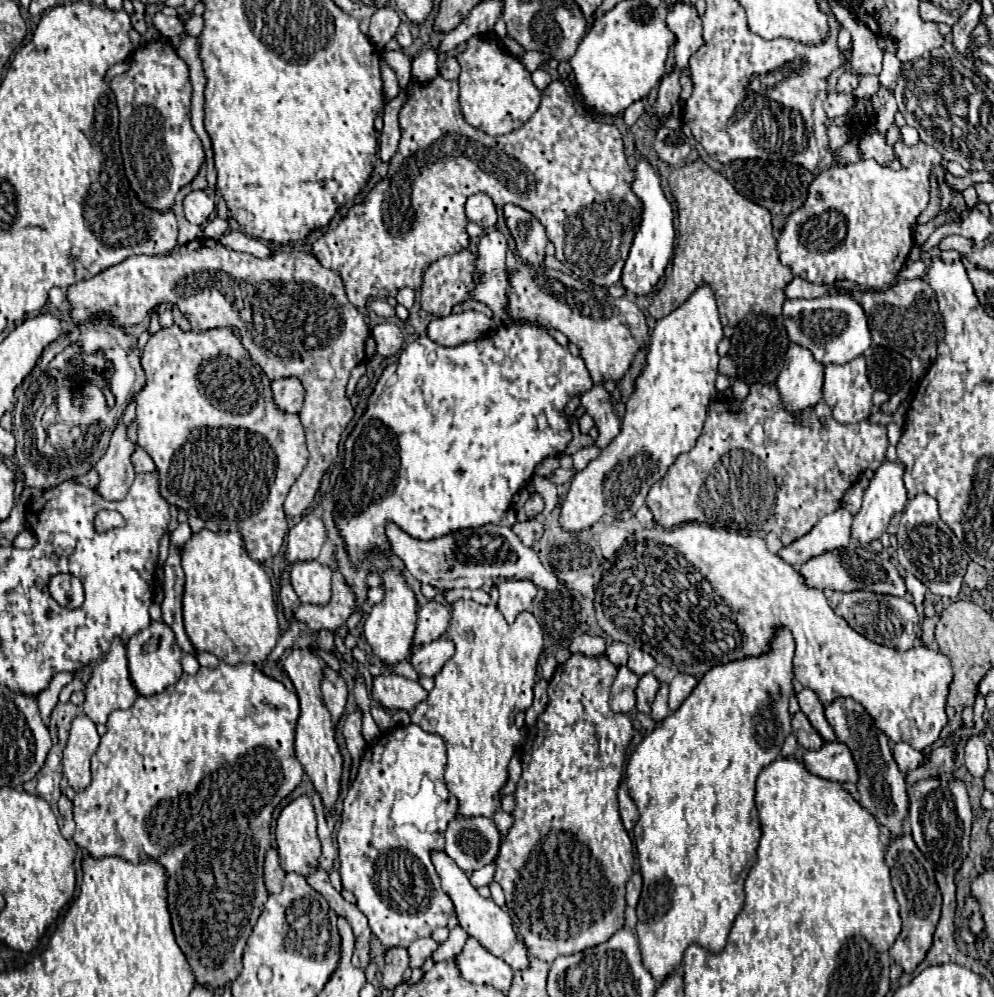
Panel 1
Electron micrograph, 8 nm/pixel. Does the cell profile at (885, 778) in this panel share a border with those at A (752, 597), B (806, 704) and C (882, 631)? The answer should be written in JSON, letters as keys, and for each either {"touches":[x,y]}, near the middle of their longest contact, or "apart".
{"A":{"touches":[865,711]},"B":{"touches":[829,723]},"C":"apart"}

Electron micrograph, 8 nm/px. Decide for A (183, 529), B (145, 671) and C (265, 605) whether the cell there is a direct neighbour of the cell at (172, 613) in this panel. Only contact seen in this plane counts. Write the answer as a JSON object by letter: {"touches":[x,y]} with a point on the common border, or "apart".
{"A":{"touches":[175,545]},"B":{"touches":[173,635]},"C":{"touches":[182,603]}}

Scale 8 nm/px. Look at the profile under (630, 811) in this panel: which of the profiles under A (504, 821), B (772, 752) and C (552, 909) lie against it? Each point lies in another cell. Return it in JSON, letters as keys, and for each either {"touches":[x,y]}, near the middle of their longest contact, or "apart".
{"A":"apart","B":{"touches":[635,805]},"C":{"touches":[619,812]}}

